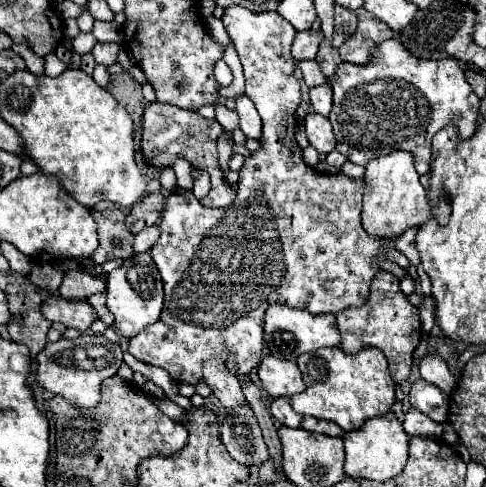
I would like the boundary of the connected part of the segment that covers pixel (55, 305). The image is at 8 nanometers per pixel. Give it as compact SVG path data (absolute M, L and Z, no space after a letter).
M50 295L42 305L40 311L46 319L64 323L66 327L76 327L80 331L86 331L92 321L96 321L96 311L88 301L70 301L62 299L60 295Z

